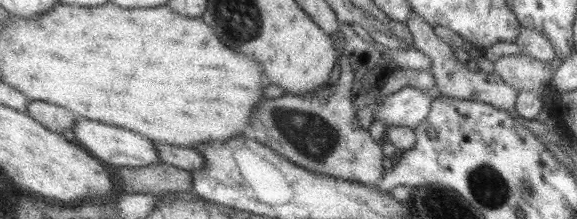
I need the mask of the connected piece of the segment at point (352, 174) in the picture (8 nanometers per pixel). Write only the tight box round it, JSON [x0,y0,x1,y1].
[251,55,386,186]

